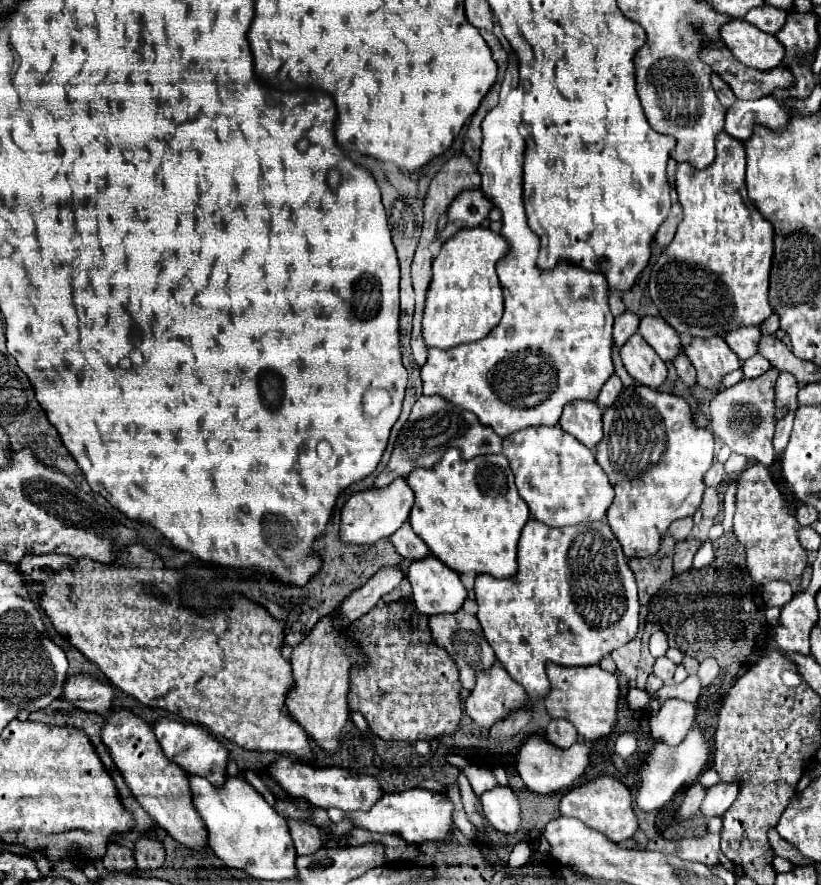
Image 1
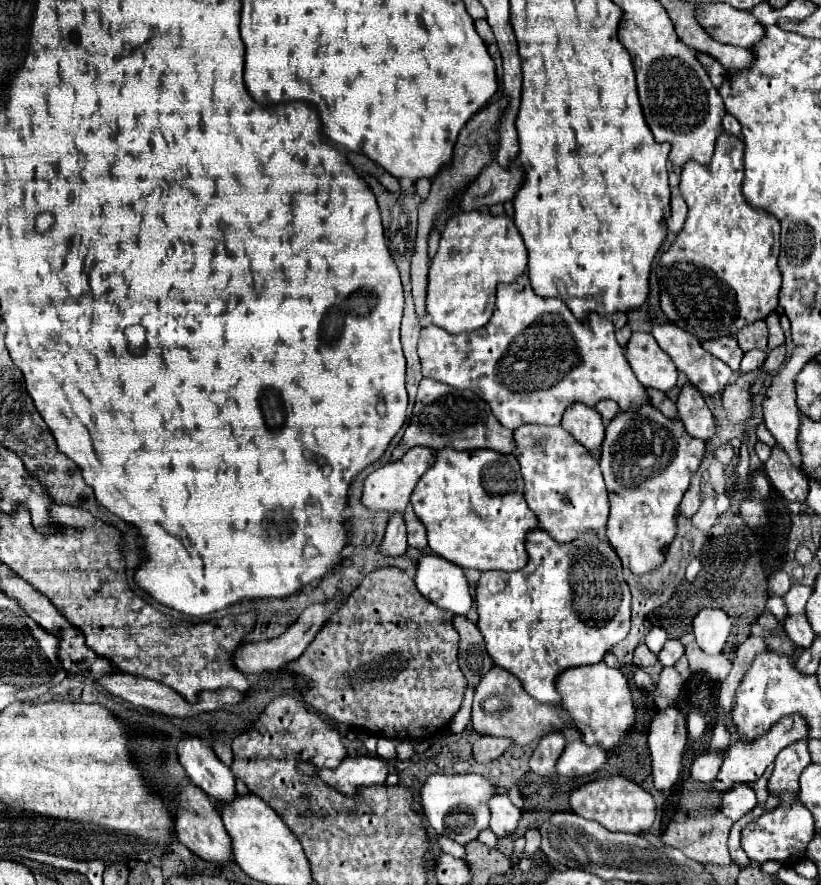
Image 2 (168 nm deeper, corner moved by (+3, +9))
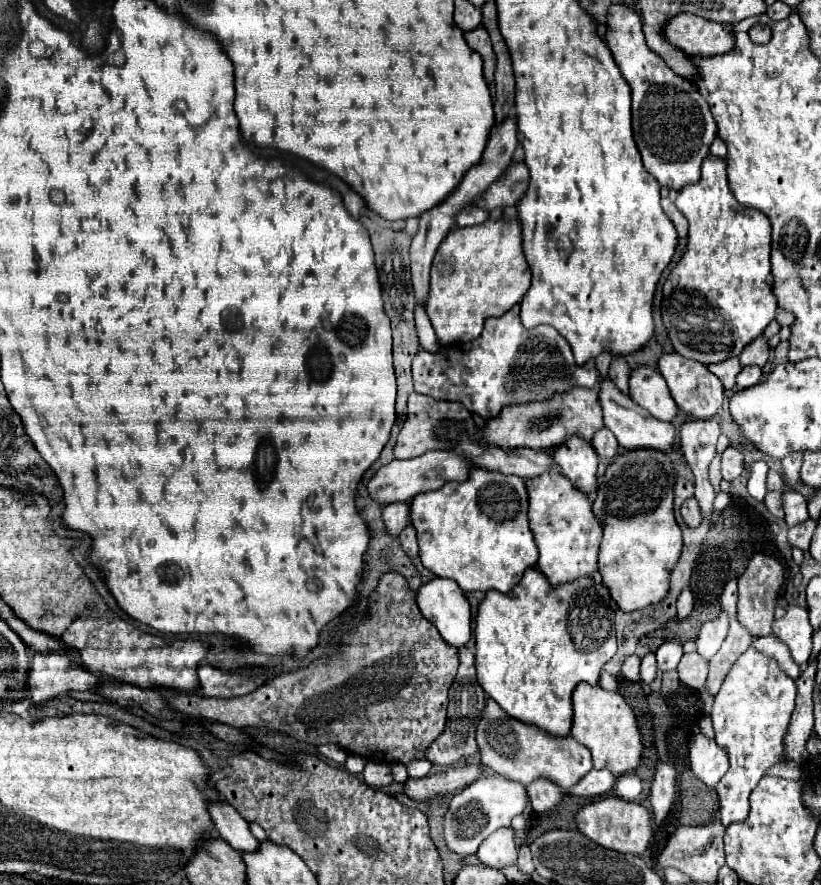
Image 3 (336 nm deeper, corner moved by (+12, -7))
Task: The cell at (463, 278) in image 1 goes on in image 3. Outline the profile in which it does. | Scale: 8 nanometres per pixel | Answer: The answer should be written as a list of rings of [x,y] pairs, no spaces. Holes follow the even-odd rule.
[[[486,220],[484,224],[468,228],[452,228],[442,240],[434,262],[430,280],[430,298],[426,302],[426,314],[436,330],[440,344],[470,342],[482,334],[484,322],[492,316],[500,318],[512,306],[516,306],[528,292],[532,272],[522,250],[522,226],[520,220]]]

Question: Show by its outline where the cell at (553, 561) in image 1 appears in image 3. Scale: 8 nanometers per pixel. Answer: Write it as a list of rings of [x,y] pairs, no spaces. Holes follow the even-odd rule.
[[[528,568],[524,572],[524,578],[520,580],[518,586],[514,586],[510,592],[506,594],[500,594],[500,592],[494,592],[490,590],[486,594],[486,598],[482,600],[480,608],[478,608],[478,616],[476,616],[476,670],[478,670],[478,684],[484,688],[484,692],[496,700],[500,704],[500,708],[516,718],[516,720],[522,720],[524,724],[530,724],[530,726],[536,726],[540,730],[546,730],[550,736],[556,736],[556,738],[566,738],[570,734],[570,728],[572,728],[572,692],[574,688],[580,684],[580,682],[586,682],[590,686],[596,686],[598,684],[598,678],[600,678],[600,672],[602,672],[602,666],[616,654],[616,630],[614,630],[614,612],[616,612],[616,604],[610,600],[610,594],[606,592],[606,586],[598,582],[594,582],[594,578],[582,578],[582,580],[576,580],[576,582],[570,582],[570,584],[562,584],[558,588],[552,588],[548,584],[548,580],[536,570],[536,568]]]

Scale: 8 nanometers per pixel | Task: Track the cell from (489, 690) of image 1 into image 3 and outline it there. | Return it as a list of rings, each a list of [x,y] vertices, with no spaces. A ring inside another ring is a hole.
[[[488,700],[484,708],[476,740],[484,766],[492,768],[496,774],[510,776],[510,780],[516,780],[524,786],[532,784],[534,778],[548,778],[566,794],[582,776],[594,768],[586,746],[578,744],[570,736],[566,740],[554,740],[552,736],[546,736],[546,732],[538,732],[538,728],[530,728],[528,724],[506,716],[506,712],[502,712],[494,700]]]

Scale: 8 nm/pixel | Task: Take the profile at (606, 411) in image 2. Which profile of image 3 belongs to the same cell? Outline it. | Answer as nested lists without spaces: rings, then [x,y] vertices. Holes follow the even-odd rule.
[[[602,428],[596,436],[594,436],[594,440],[592,440],[592,446],[594,446],[594,450],[596,450],[596,454],[600,456],[600,458],[608,458],[608,460],[612,460],[616,454],[618,454],[618,440],[614,440],[614,436],[606,430],[606,428]]]

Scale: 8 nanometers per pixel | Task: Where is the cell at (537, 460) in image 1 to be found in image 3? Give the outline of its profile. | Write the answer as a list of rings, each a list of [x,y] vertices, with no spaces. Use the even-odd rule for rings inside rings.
[[[550,472],[526,480],[526,488],[530,494],[530,530],[540,552],[538,570],[548,578],[550,586],[566,584],[582,576],[594,576],[598,570],[596,554],[602,538],[602,526],[594,520],[588,496],[574,492],[574,488],[570,488],[570,480],[562,474]]]

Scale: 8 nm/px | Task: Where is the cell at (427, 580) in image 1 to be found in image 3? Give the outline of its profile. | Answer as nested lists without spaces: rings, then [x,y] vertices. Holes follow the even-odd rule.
[[[434,578],[430,582],[426,582],[420,590],[418,590],[418,608],[424,614],[426,620],[430,620],[444,642],[448,642],[454,648],[464,648],[468,644],[468,640],[472,638],[472,622],[470,622],[470,604],[464,596],[464,592],[458,588],[456,582],[446,580],[446,578]]]

